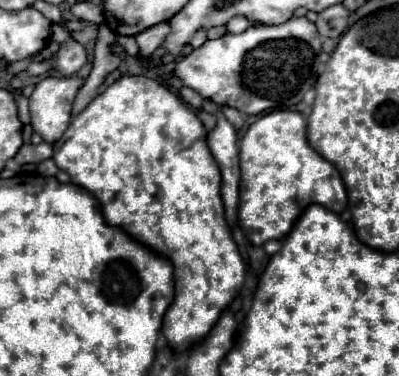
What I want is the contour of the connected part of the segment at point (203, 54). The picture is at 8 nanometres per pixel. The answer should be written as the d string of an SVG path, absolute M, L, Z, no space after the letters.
M293 18L279 26L247 28L241 34L207 40L175 66L175 76L179 76L183 86L199 92L203 100L257 116L269 110L293 108L303 100L303 94L315 86L317 72L313 66L319 52L317 26L307 18Z

